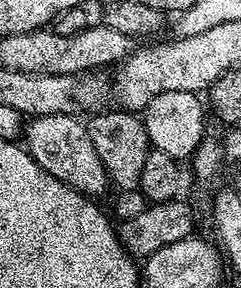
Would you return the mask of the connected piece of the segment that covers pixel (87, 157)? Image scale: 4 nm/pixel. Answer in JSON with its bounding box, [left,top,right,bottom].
[23,115,111,197]

